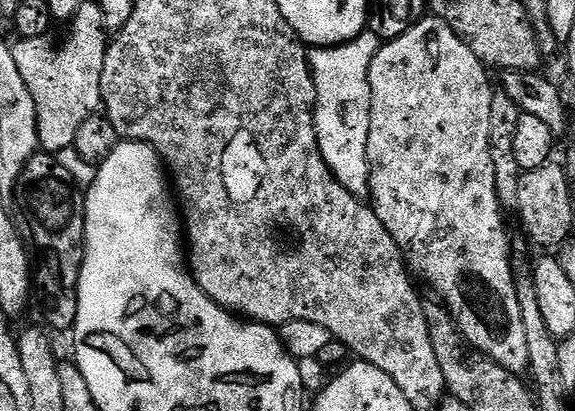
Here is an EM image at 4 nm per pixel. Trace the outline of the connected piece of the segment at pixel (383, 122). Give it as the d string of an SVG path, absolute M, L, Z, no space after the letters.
M424 16L409 32L384 41L380 45L377 56L373 56L373 64L369 68L369 88L371 89L371 119L369 120L369 140L367 141L367 159L371 169L371 188L369 205L385 224L389 236L399 245L405 255L408 271L412 275L424 278L435 289L434 297L447 307L453 316L455 326L473 350L489 356L497 364L501 364L510 374L522 375L529 364L529 347L525 341L525 324L521 320L521 304L517 304L517 288L515 273L511 271L512 243L507 243L507 226L503 223L504 211L499 205L499 197L495 191L493 176L493 156L489 156L489 104L493 87L487 79L488 67L483 65L473 52L445 24L434 16Z

